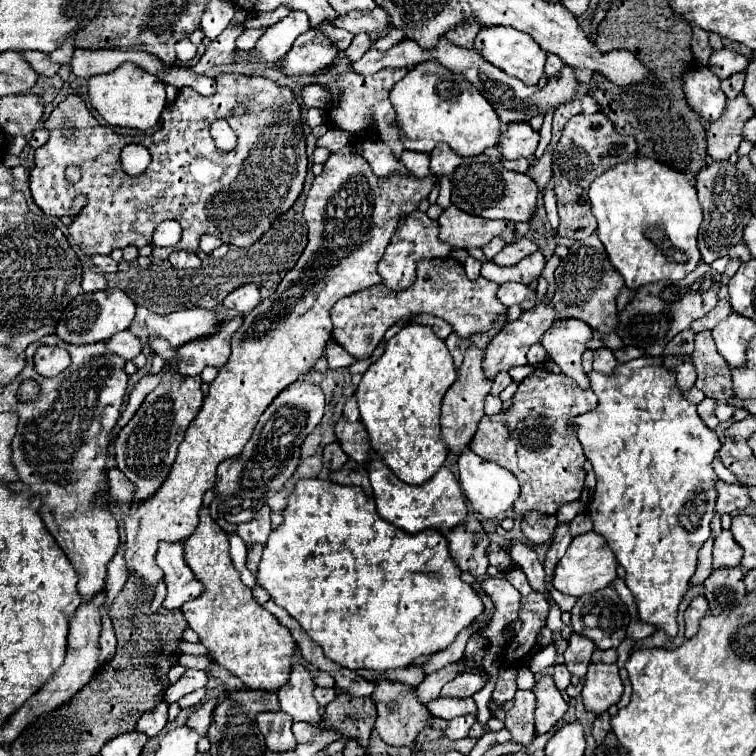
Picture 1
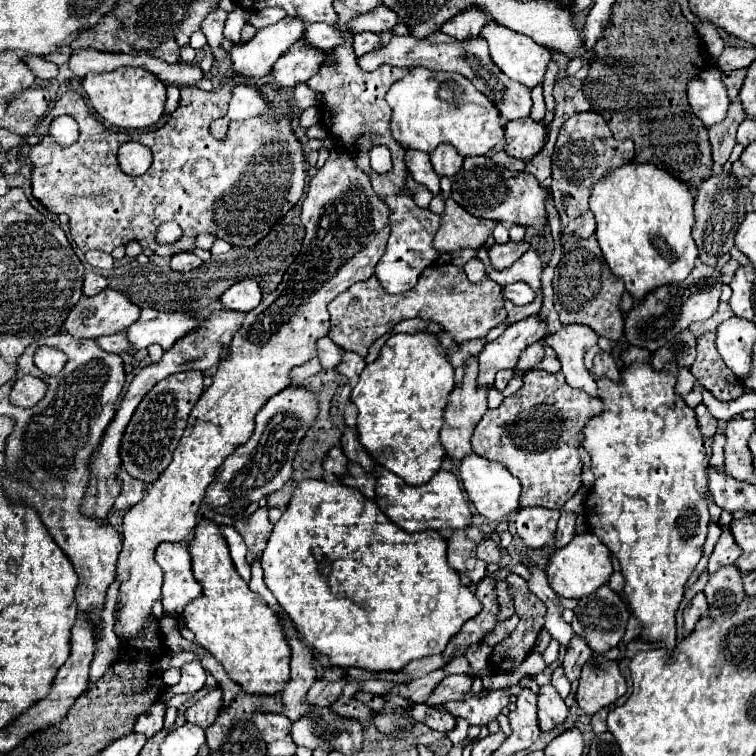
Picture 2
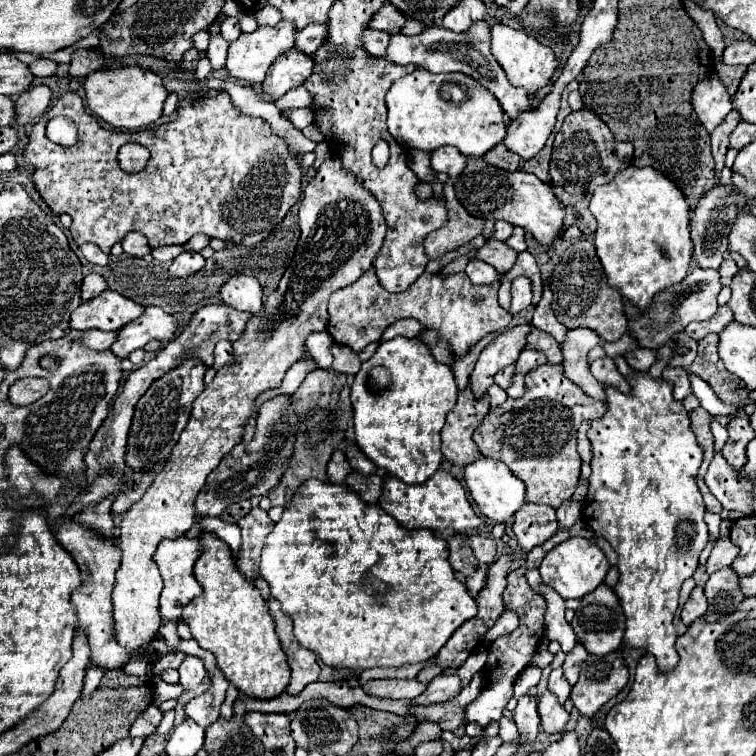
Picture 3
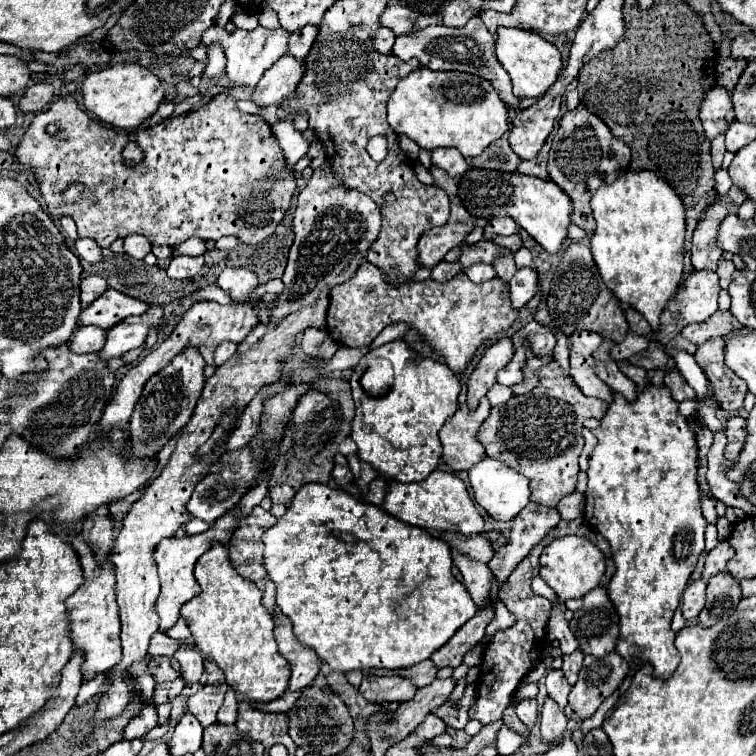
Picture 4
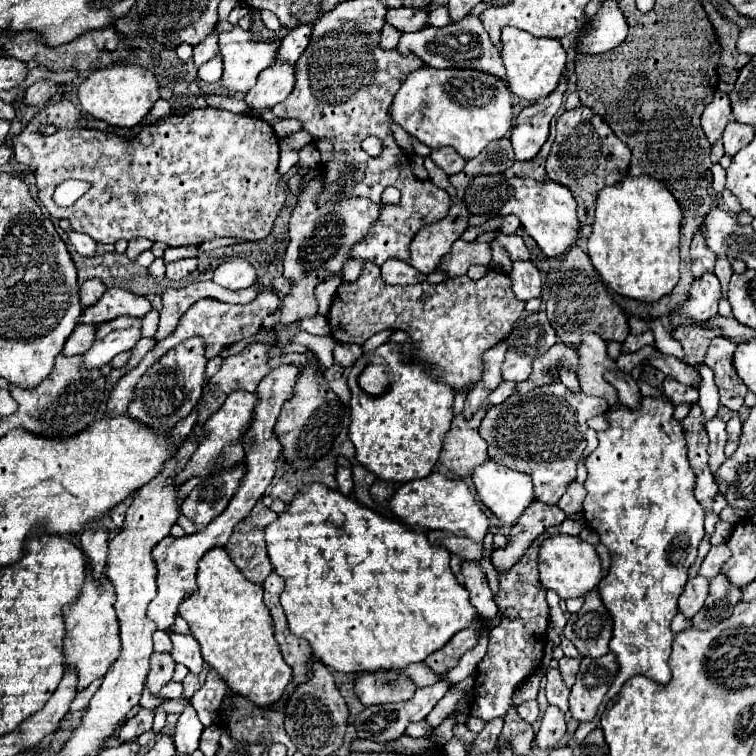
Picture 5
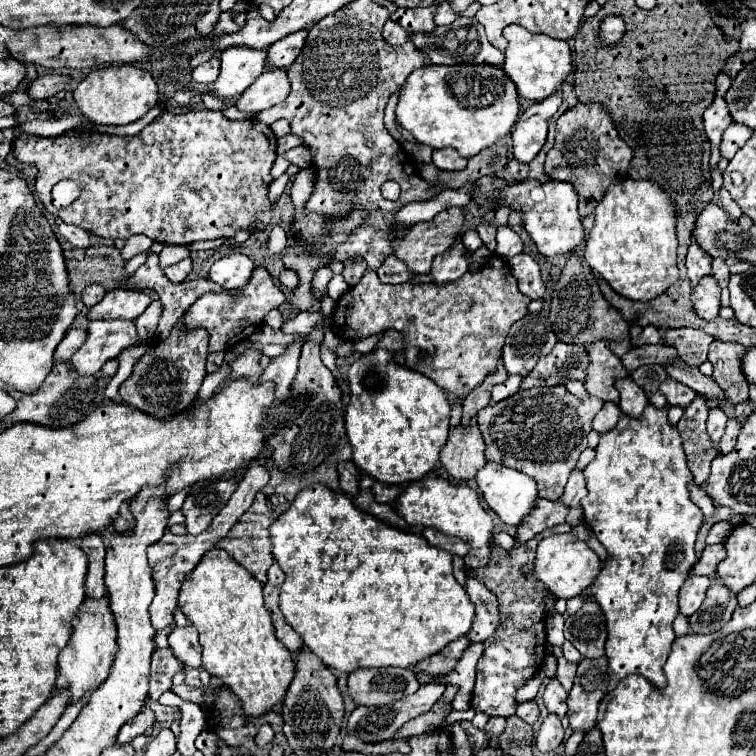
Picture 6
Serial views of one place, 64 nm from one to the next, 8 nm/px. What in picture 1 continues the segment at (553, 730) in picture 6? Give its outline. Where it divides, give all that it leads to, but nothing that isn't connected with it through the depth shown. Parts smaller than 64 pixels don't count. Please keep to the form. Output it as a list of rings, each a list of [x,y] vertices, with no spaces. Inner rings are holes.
[[[544,676],[536,682],[534,688],[536,694],[536,734],[548,732],[568,710],[568,704],[564,702],[560,690],[554,686],[552,676]]]

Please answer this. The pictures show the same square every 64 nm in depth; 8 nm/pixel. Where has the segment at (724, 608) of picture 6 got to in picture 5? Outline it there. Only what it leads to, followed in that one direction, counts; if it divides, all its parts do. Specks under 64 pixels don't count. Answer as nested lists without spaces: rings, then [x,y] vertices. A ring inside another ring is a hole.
[[[718,574],[710,580],[710,594],[706,598],[706,604],[690,622],[698,630],[714,628],[732,614],[738,602],[740,602],[740,590]]]

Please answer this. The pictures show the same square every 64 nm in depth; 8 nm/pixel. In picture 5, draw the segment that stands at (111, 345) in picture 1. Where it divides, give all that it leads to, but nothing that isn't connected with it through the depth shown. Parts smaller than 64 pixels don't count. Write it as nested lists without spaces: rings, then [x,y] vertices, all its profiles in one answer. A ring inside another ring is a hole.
[[[78,324],[74,328],[74,332],[68,336],[64,348],[62,348],[62,354],[66,356],[74,356],[74,354],[80,354],[80,352],[86,352],[86,348],[90,348],[94,340],[94,326],[86,326],[86,324]]]

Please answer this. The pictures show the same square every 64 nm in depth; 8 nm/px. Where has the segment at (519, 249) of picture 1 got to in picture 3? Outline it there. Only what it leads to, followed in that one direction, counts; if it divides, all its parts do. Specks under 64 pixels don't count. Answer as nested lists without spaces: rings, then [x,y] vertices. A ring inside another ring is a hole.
[[[486,240],[486,244],[482,248],[478,248],[474,260],[482,260],[482,262],[494,266],[498,272],[506,272],[514,266],[516,256],[518,254],[512,248],[508,248],[504,242]]]

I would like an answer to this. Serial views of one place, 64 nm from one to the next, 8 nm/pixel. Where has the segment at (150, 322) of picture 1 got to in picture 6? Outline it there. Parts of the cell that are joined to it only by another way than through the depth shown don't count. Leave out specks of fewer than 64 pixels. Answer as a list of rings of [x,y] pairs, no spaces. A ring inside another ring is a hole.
[[[92,320],[88,324],[86,342],[70,358],[78,376],[96,374],[102,364],[116,358],[122,350],[136,344],[136,326],[128,320]]]

